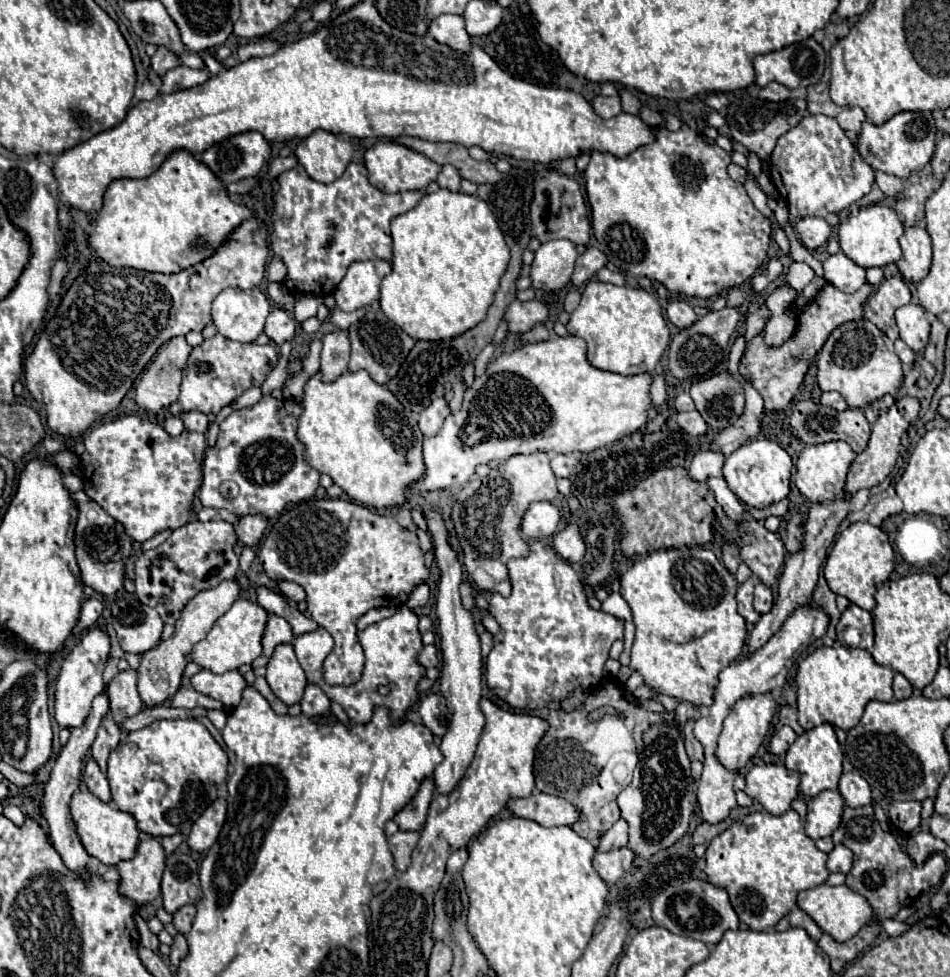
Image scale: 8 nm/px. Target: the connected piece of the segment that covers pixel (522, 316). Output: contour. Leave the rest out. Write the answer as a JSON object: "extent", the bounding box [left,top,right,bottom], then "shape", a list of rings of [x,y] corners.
{"extent":[504,299,550,333],"shape":[[[514,299],[504,313],[504,321],[508,323],[510,333],[522,333],[532,329],[536,323],[546,323],[550,317],[550,311],[546,305],[536,301],[520,301]]]}

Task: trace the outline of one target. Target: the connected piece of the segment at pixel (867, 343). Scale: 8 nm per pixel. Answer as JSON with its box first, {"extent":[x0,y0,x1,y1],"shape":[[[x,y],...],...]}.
{"extent":[816,319,904,407],"shape":[[[866,319],[850,321],[850,323],[840,325],[838,329],[834,329],[834,333],[828,337],[822,351],[816,357],[816,377],[818,377],[820,389],[822,391],[838,391],[850,407],[866,407],[866,405],[874,403],[876,399],[884,397],[886,393],[896,395],[896,391],[900,389],[902,375],[904,375],[902,361],[894,353],[894,343],[874,323],[870,323]]]}

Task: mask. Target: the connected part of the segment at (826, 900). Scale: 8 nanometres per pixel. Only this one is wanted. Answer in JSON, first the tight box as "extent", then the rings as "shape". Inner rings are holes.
{"extent":[798,883,870,943],"shape":[[[824,883],[824,885],[812,887],[808,891],[802,891],[802,893],[798,893],[798,907],[802,911],[806,911],[818,923],[818,927],[838,943],[844,943],[850,937],[854,937],[854,933],[858,933],[860,927],[870,921],[870,905],[866,903],[866,899],[862,895],[854,893],[846,885],[830,887]]]}

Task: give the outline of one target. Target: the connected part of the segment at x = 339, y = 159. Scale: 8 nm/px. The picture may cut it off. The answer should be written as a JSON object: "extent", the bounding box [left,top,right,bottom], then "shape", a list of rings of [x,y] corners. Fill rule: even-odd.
{"extent":[296,129,352,183],"shape":[[[318,129],[300,141],[296,157],[314,181],[332,183],[346,171],[346,165],[352,159],[352,143],[346,135],[334,135]]]}

